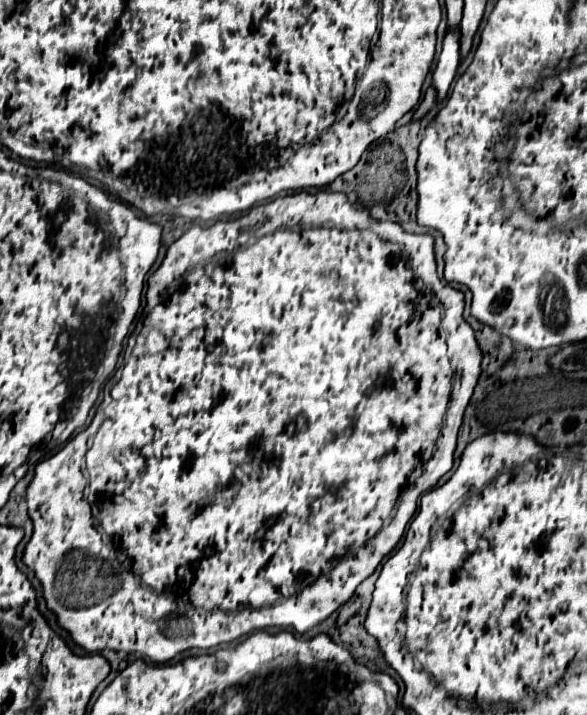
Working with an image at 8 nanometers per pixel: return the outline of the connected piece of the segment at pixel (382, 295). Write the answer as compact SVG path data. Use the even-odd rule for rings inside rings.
M320 190L316 194L308 194L308 192L298 192L298 194L290 194L290 196L282 196L276 198L268 204L260 204L258 208L252 208L248 214L244 214L238 220L228 220L228 222L216 222L208 228L202 226L192 226L184 236L180 236L166 252L164 262L160 264L160 268L154 272L154 276L150 278L150 288L160 288L160 304L156 304L144 318L142 322L142 330L138 334L134 352L130 356L130 360L126 362L126 366L122 368L122 378L118 380L118 384L112 388L112 402L110 406L104 409L106 421L100 421L100 412L98 409L91 424L80 432L78 436L74 436L58 454L42 460L36 466L36 476L32 480L32 484L28 486L28 514L34 522L34 534L24 550L24 564L28 568L32 568L36 572L36 578L42 582L44 586L44 598L50 610L54 610L54 614L58 616L58 624L70 632L70 636L74 638L74 642L78 646L82 646L88 652L100 652L100 650L118 650L118 652L136 652L144 658L148 658L150 662L168 662L172 660L176 654L188 650L188 648L214 648L218 644L228 644L248 632L260 630L260 628L270 628L270 626L282 626L288 628L292 626L296 632L306 632L310 628L314 628L316 624L320 624L322 620L326 620L334 610L338 610L356 590L356 586L366 580L376 566L382 562L382 558L386 554L392 552L392 548L400 542L404 528L412 516L412 512L408 512L406 516L396 516L396 508L398 502L404 494L412 494L412 490L416 490L416 498L420 494L424 494L426 490L434 488L436 482L452 468L452 458L454 458L454 448L456 448L456 436L458 436L458 428L462 424L462 416L464 410L470 402L470 396L474 392L476 380L480 376L480 362L482 362L482 352L476 344L474 338L474 330L470 328L470 324L462 318L462 310L464 310L464 294L460 290L454 290L452 286L444 284L438 274L436 274L436 260L434 260L434 238L431 235L410 234L398 226L396 222L380 222L374 220L366 209L357 209L348 202L344 192L328 192L328 190ZM448 338L452 338L452 356L448 352ZM114 458L120 458L120 462L124 460L124 464L114 464ZM88 492L92 492L92 496L96 496L96 500L92 502L88 498ZM72 552L82 552L88 558L86 560L94 560L100 558L104 560L104 564L96 564L96 570L92 566L74 566L74 562L68 558L68 554Z

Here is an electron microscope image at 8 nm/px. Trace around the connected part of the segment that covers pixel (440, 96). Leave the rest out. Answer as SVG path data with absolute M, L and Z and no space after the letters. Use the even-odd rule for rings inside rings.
M458 30L448 32L442 44L442 52L438 56L434 74L432 74L432 88L436 90L436 104L440 104L446 98L446 92L450 88L450 82L456 76L458 62L460 62L460 46L458 46Z

